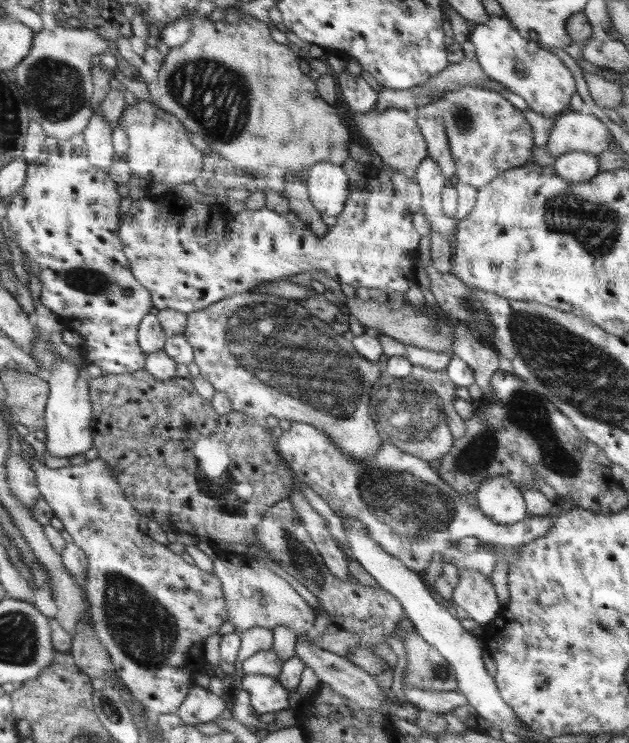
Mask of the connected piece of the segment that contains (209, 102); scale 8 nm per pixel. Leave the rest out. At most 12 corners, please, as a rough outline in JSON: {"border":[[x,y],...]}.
{"border":[[236,7],[165,50],[153,103],[270,178],[350,132]]}

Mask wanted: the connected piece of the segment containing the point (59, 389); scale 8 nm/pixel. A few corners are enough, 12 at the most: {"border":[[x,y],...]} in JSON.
{"border":[[59,360],[46,382],[46,452],[93,448],[88,362]]}

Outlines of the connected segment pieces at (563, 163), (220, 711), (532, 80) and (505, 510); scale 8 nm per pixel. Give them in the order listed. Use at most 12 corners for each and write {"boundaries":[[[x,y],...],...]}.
{"boundaries":[[[561,154],[553,165],[568,184],[590,180],[600,171],[597,155]],[[195,684],[175,714],[184,724],[215,721],[228,703]],[[490,16],[469,40],[494,81],[530,111],[570,109],[576,83],[552,52]],[[504,475],[475,490],[486,518],[512,526],[527,518],[520,490]]]}

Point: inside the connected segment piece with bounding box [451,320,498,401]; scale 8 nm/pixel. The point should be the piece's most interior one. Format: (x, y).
(479, 355)

